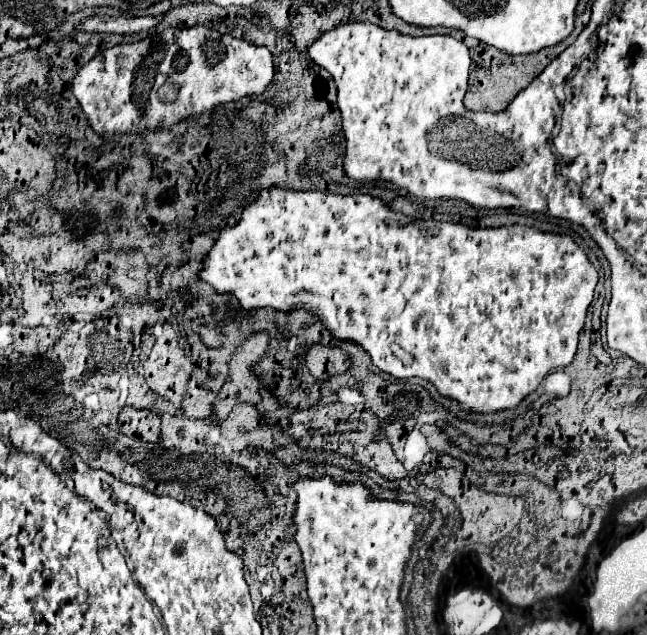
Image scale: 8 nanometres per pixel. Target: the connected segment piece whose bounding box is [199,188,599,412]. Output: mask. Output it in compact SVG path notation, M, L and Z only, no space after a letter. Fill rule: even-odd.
M269 188L269 190L261 190L259 198L247 206L243 210L243 216L239 220L239 224L235 224L233 228L225 228L221 232L221 236L217 238L215 246L211 248L209 256L207 256L207 264L205 268L201 270L199 274L205 282L209 282L217 292L229 292L235 296L235 302L241 304L241 308L245 310L251 310L251 308L277 308L277 310L289 310L293 306L305 306L305 308L311 308L311 310L317 310L317 316L321 318L321 322L325 324L325 328L339 340L353 340L357 344L361 344L365 348L365 352L373 358L373 364L395 376L395 378L411 378L411 376L419 376L419 378L425 378L429 380L439 394L443 396L449 396L453 400L457 400L461 404L463 410L471 410L471 412L493 412L493 410L505 410L505 408L513 408L517 406L527 394L531 394L539 382L553 370L557 368L565 368L567 364L571 364L573 356L575 356L575 350L577 350L577 338L579 338L579 332L585 324L585 314L587 314L587 306L591 304L593 300L593 290L597 286L597 280L599 280L599 274L597 270L593 268L593 264L589 262L589 258L585 256L585 252L571 240L571 236L565 236L565 234L545 234L545 232L539 232L539 230L533 230L533 228L525 228L525 226L503 226L503 228L467 228L463 224L453 224L453 222L431 222L431 220L415 220L413 218L407 218L399 212L391 212L379 198L371 198L367 194L357 194L357 196L335 196L335 194L323 194L323 192L295 192L295 190L277 190L277 188Z

